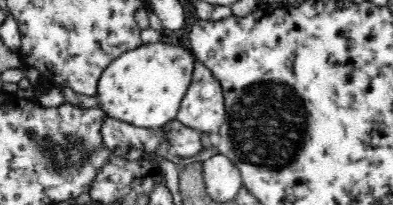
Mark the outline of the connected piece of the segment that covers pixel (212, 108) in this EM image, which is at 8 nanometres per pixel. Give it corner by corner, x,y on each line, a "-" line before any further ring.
194,57
191,81
176,118
198,132
217,134
225,115
226,98
222,83
206,63

